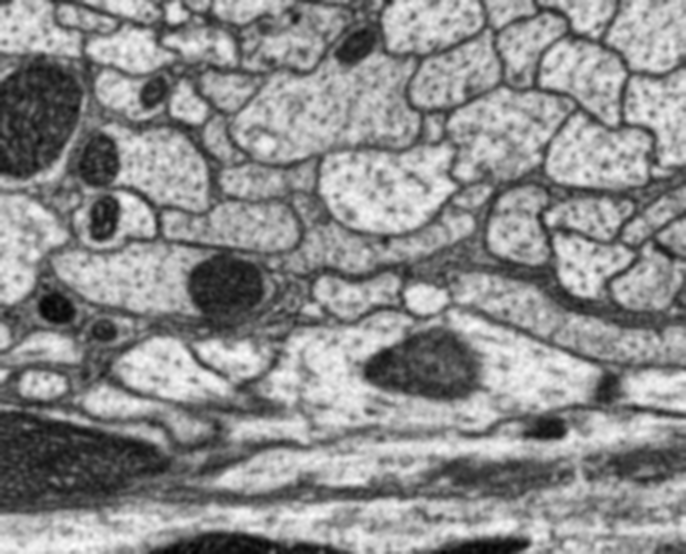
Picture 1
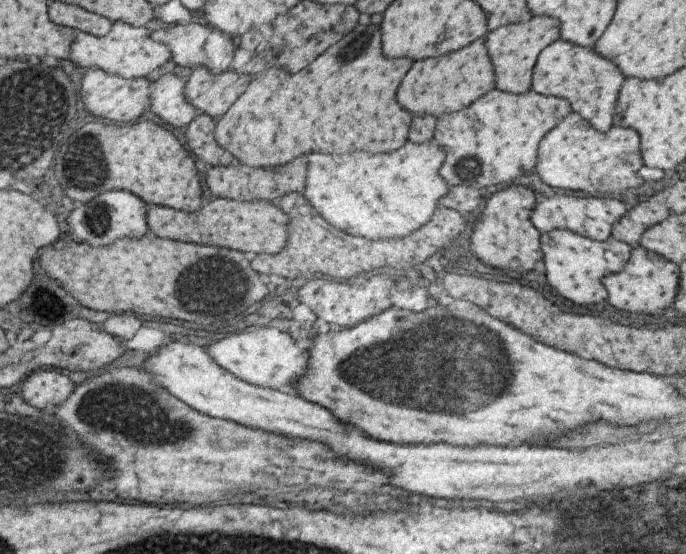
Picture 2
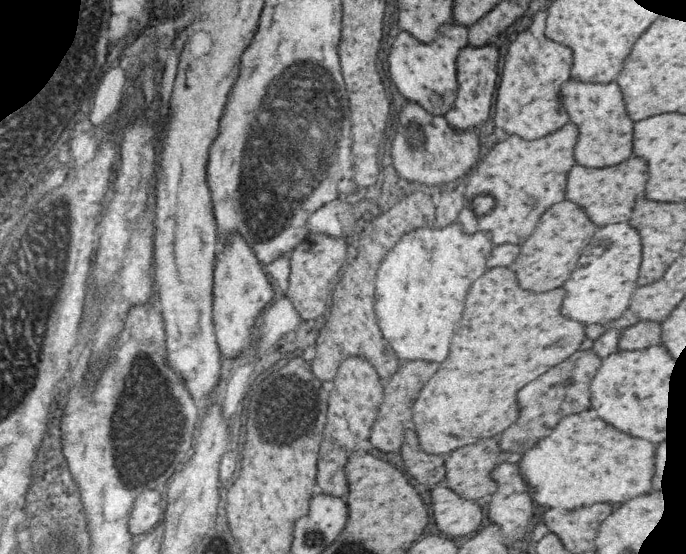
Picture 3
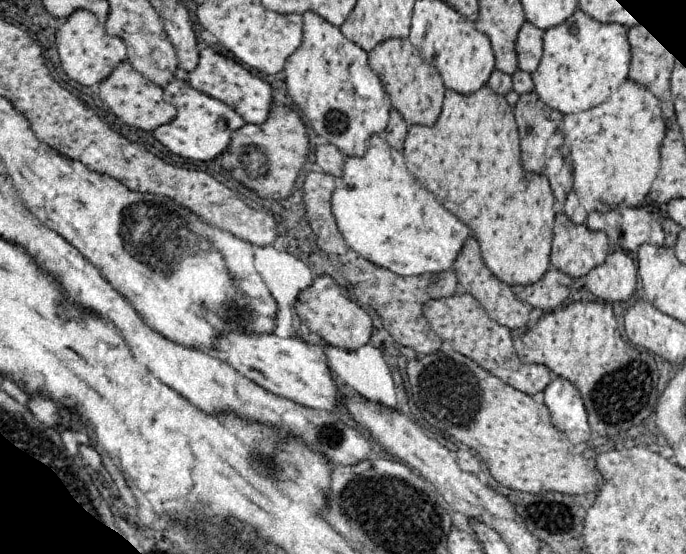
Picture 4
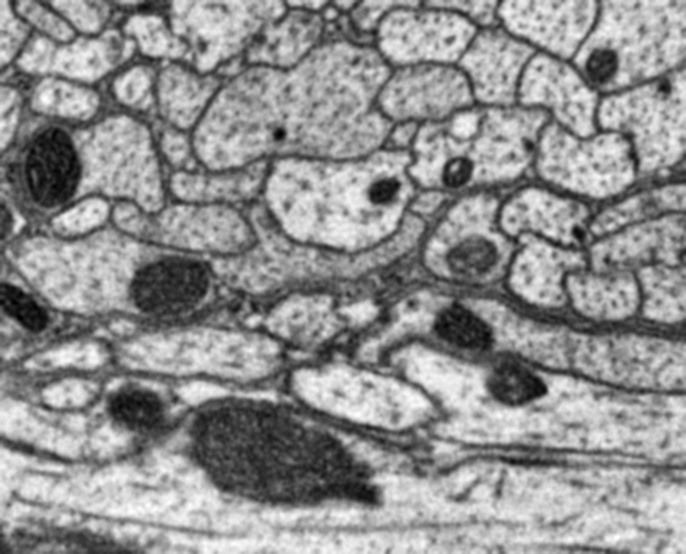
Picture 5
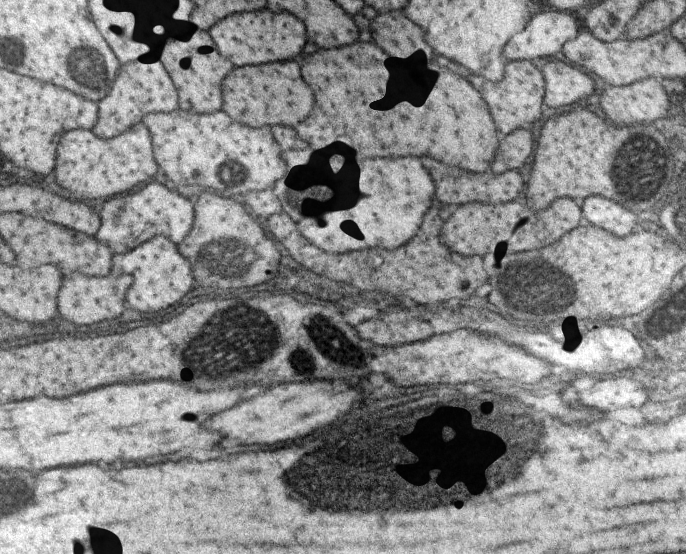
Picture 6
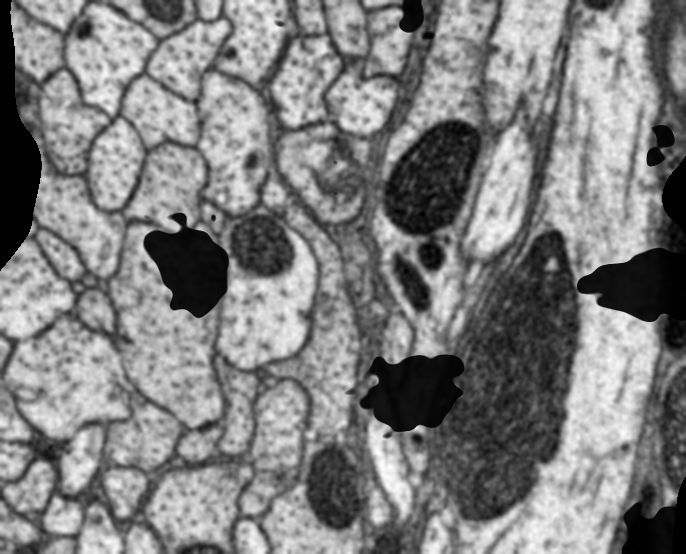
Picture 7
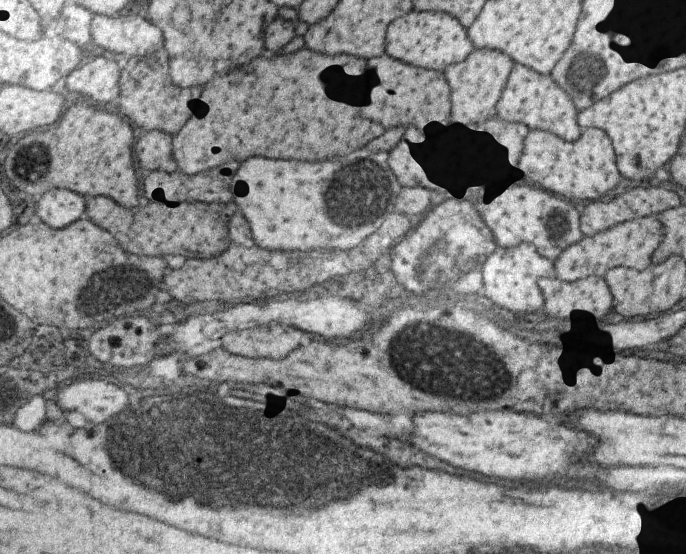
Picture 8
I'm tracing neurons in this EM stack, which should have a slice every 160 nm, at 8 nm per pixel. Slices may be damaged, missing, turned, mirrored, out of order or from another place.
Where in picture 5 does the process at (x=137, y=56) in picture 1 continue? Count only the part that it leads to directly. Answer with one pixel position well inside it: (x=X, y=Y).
(x=86, y=60)

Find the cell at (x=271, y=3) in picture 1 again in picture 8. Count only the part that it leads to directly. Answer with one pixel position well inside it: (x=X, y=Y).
(x=199, y=45)

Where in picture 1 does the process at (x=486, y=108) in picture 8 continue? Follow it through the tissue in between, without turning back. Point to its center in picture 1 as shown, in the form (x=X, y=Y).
(x=520, y=44)

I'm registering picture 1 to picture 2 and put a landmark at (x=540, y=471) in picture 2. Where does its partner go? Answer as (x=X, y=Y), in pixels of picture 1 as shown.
(x=540, y=471)

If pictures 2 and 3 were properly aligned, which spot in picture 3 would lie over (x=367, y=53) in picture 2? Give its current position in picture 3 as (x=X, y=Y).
(x=562, y=328)

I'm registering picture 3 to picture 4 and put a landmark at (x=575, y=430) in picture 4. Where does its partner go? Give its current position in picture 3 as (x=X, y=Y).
(x=301, y=553)

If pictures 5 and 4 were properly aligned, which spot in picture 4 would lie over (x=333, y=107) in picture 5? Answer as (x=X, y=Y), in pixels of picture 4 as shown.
(x=467, y=162)

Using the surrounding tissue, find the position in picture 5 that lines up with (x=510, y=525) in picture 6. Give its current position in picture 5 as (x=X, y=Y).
(x=175, y=525)

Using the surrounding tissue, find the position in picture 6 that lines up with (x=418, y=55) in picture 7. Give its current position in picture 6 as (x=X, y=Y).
(x=113, y=328)

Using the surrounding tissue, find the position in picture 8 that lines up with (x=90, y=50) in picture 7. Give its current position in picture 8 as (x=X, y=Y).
(x=542, y=2)

